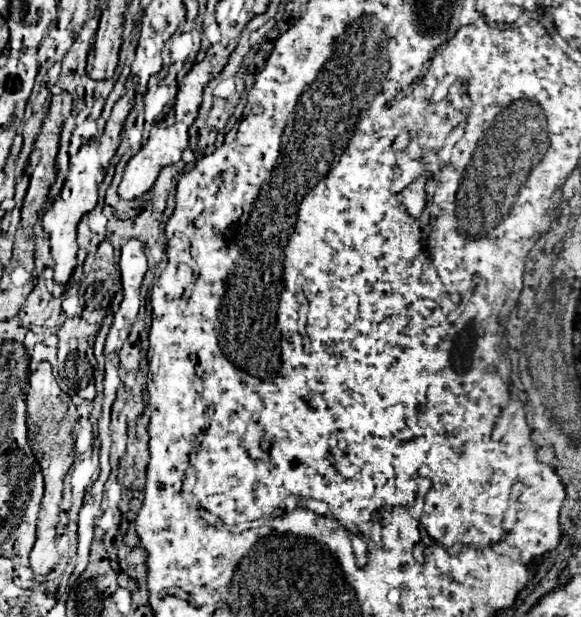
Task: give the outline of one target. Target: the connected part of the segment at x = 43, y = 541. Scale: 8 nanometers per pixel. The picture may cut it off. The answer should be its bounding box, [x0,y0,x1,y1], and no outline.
[26,361,76,575]

